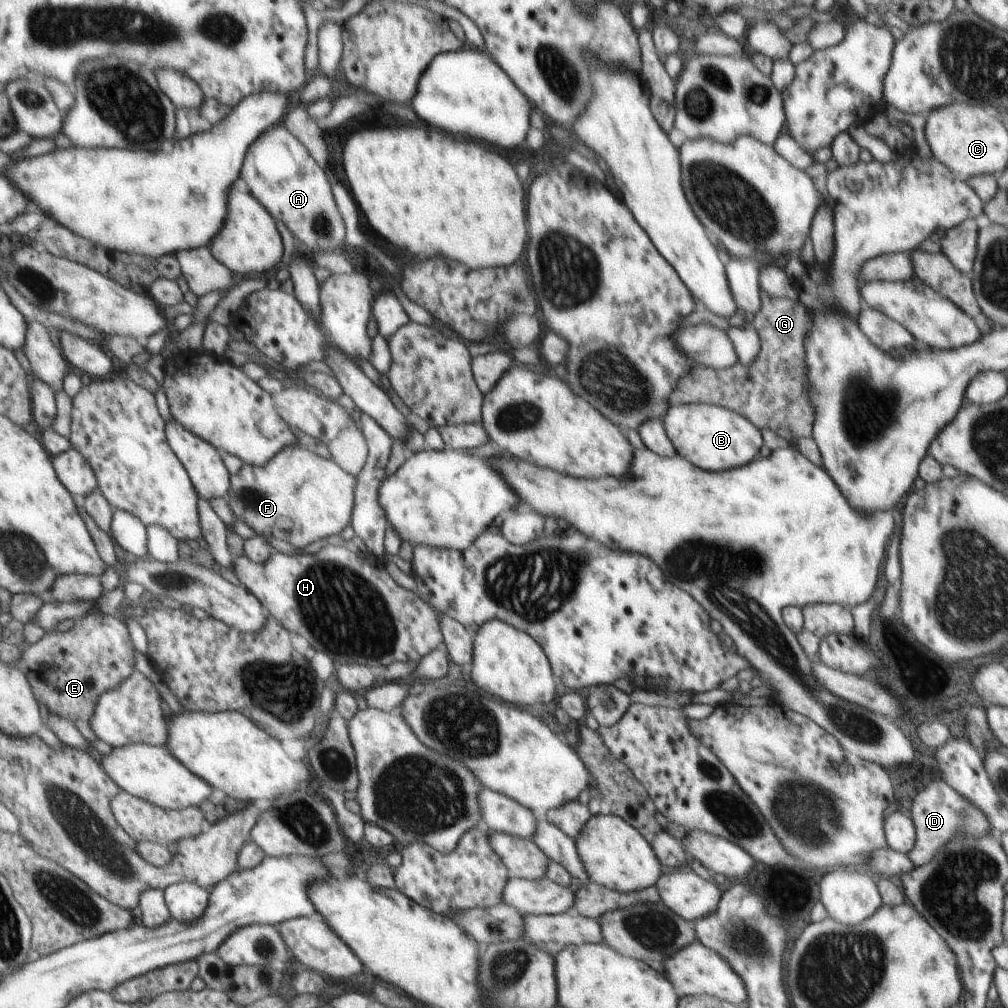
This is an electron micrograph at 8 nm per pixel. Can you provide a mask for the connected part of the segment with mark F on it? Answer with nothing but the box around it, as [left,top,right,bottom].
[227,443,355,548]

